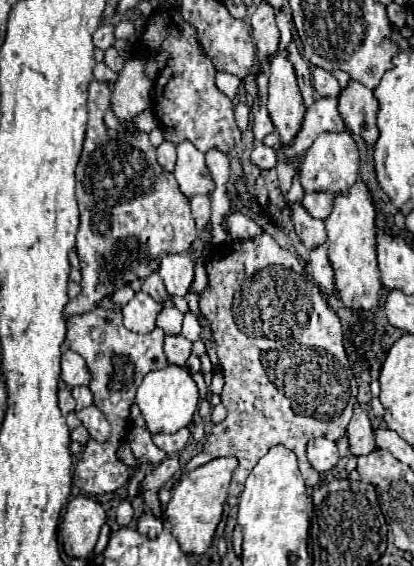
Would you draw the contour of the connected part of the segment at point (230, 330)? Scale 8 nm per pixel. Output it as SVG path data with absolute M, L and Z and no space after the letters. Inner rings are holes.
M267 232L255 236L253 240L231 242L225 248L213 250L205 266L209 284L199 294L199 310L211 322L221 374L225 378L221 404L227 408L227 418L213 424L213 430L203 444L203 452L189 460L185 472L191 472L219 456L235 456L239 466L233 474L228 492L229 496L241 496L243 484L257 460L263 458L269 448L283 442L283 446L297 454L303 480L311 488L319 482L319 472L315 472L305 458L307 442L315 436L325 436L329 440L339 440L345 436L353 406L357 402L357 380L345 356L339 318L327 306L321 290L309 278L299 258L281 248Z

